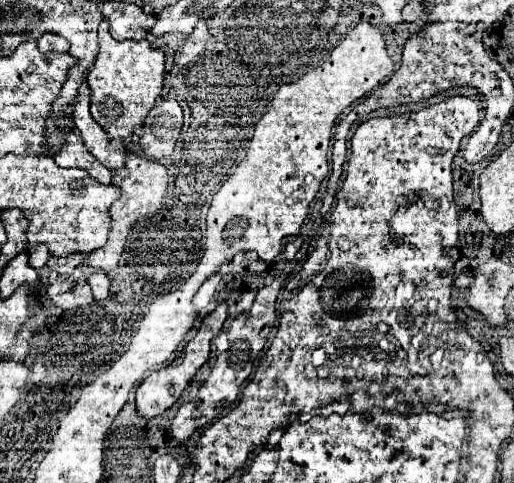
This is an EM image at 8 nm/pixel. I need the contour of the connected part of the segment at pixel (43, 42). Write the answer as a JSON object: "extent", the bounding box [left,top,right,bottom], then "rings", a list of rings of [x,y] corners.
{"extent":[37,35,69,53],"rings":[[[41,35],[37,39],[37,47],[41,51],[59,51],[59,53],[65,53],[69,49],[69,43],[65,39],[61,39],[59,35]]]}

